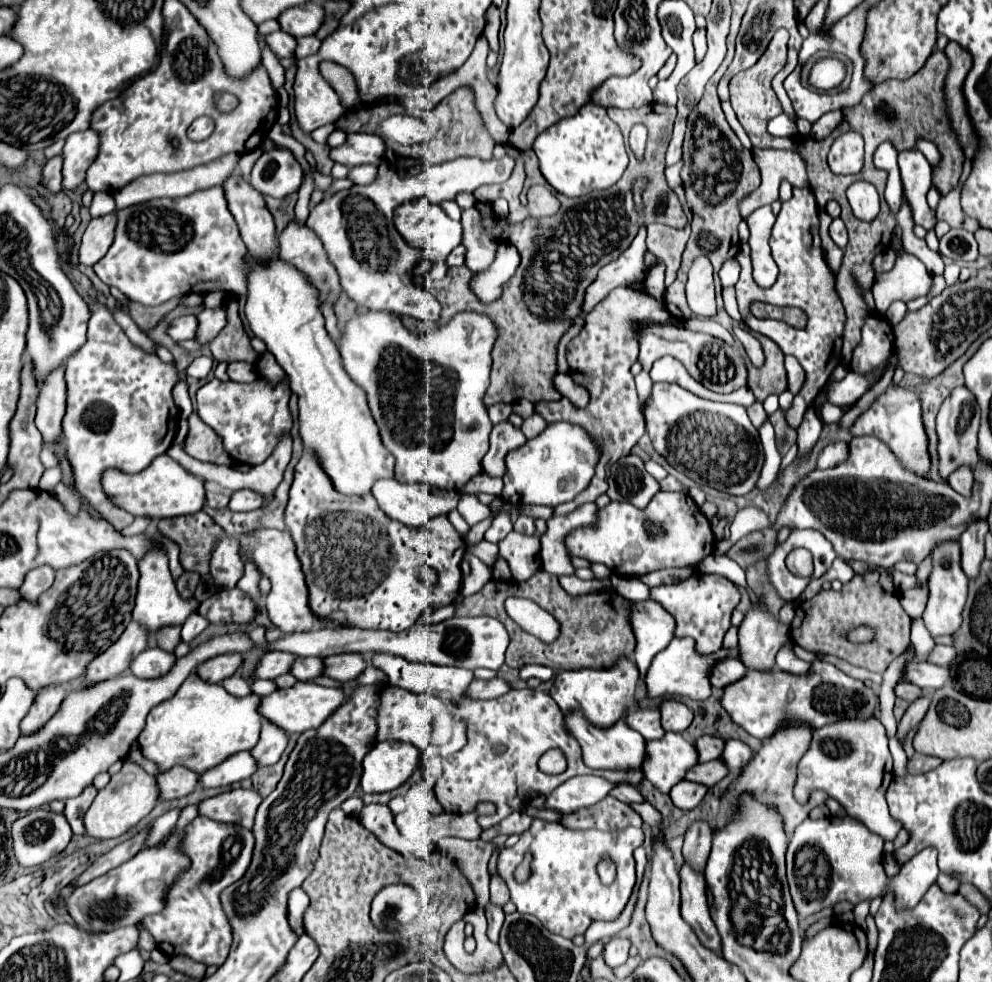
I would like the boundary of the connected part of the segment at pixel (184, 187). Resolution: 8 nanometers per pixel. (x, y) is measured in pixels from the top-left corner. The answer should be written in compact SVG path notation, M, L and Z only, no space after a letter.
M225 154L209 164L197 166L193 170L183 170L183 172L173 172L173 174L151 174L151 176L139 176L135 182L129 182L123 190L115 192L115 202L117 206L125 208L131 204L139 204L139 202L147 202L147 200L155 200L155 198L181 198L187 196L195 190L203 190L203 188L211 188L211 186L221 186L227 178L227 174L233 174L233 170L237 168L239 160L243 154Z

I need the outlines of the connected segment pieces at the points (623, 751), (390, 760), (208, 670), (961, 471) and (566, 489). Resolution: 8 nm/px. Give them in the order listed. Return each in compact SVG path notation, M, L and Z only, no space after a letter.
M567 710L567 714L563 712L563 720L565 720L567 732L579 742L583 750L585 766L609 768L609 770L631 770L631 768L641 770L641 762L645 754L645 738L639 732L631 730L625 724L625 720L619 720L609 728L599 728L599 726L593 726L581 710Z
M377 742L371 746L363 760L363 774L361 774L361 788L365 794L379 794L399 788L411 772L419 766L419 750L415 746L407 746L405 742Z
M221 654L199 664L195 668L195 674L205 682L221 682L233 676L235 670L241 666L241 662L243 662L241 654Z
M959 466L949 478L947 478L949 486L963 494L963 496L969 496L971 494L971 488L973 488L973 470L969 466Z
M555 422L543 430L533 440L527 440L521 450L515 450L507 456L507 474L503 476L505 488L503 488L503 500L509 504L541 504L541 506L557 506L561 502L573 500L579 492L587 488L587 484L593 478L593 470L599 458L599 448L591 444L591 438L587 438L585 430L581 426L571 426L569 422Z

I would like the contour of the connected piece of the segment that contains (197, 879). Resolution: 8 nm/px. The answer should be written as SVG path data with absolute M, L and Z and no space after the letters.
M197 816L185 830L183 830L183 838L181 838L181 852L191 860L189 868L185 868L179 878L175 880L175 884L171 886L171 890L167 892L167 902L165 908L159 914L151 914L145 916L139 926L143 926L143 930L147 930L153 940L157 942L157 948L161 952L165 952L167 956L179 956L185 954L189 958L193 958L195 962L201 962L205 966L221 966L231 950L231 926L227 926L227 916L223 914L221 902L219 902L219 894L235 884L247 870L247 866L251 864L251 850L253 850L253 840L251 840L251 832L245 830L243 826L235 826L235 824L223 824L223 822L215 822L207 816Z

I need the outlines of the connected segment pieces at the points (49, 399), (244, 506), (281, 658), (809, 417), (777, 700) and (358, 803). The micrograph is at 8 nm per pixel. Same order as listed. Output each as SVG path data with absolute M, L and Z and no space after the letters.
M65 366L51 370L45 376L37 396L35 424L43 434L45 442L51 442L51 438L61 436L61 420L65 414L65 396L67 396L63 374L65 374Z
M237 490L231 494L231 500L229 500L229 508L235 510L235 512L247 512L247 510L255 510L255 508L261 508L265 502L263 494L255 492L255 490Z
M263 654L257 662L257 666L253 668L249 680L257 680L257 678L273 680L281 674L287 674L293 660L295 660L295 656L291 656L291 654Z
M811 404L807 410L805 410L805 416L803 416L803 422L797 430L797 444L799 444L799 456L805 456L811 452L813 444L819 440L819 434L821 434L821 420L819 420L819 414L815 410L815 406Z
M813 662L811 672L795 676L781 670L747 670L745 676L723 688L721 706L735 724L755 738L769 738L783 722L811 722L813 728L843 720L877 716L877 694L855 678L849 678L833 664Z
M351 796L343 804L341 809L348 815L358 815L364 806L363 801L358 796Z

